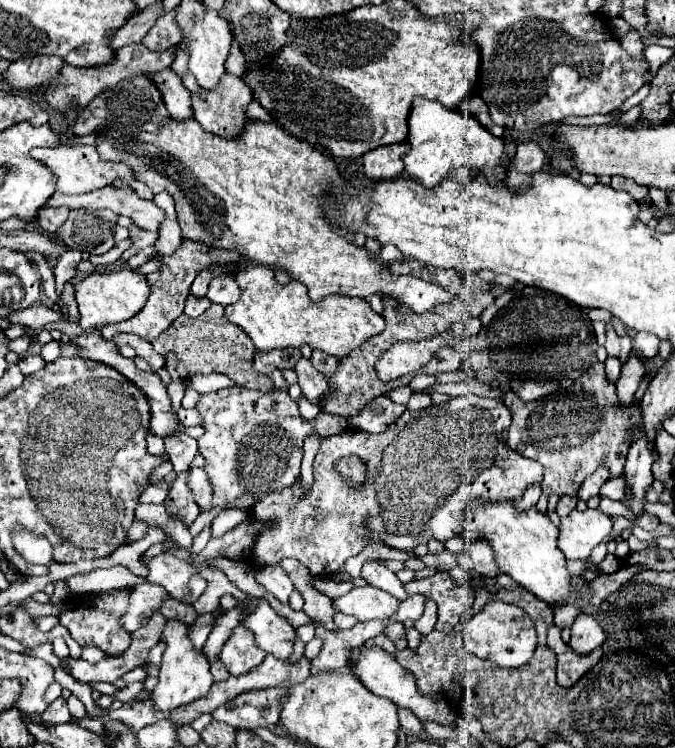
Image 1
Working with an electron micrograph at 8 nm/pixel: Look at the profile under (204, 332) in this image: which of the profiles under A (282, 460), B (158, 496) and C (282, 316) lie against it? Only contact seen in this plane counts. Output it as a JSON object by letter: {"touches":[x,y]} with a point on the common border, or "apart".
{"A":{"touches":[254,388]},"B":"apart","C":{"touches":[240,328]}}

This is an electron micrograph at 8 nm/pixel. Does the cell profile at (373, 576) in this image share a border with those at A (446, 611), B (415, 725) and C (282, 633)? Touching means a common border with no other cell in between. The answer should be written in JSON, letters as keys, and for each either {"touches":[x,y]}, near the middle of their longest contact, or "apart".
{"A":{"touches":[405,590]},"B":"apart","C":"apart"}

